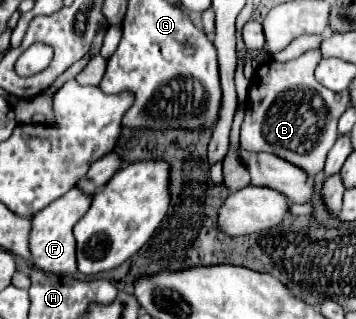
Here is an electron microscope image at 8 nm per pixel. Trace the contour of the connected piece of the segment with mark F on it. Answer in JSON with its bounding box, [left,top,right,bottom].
[30,188,92,274]

